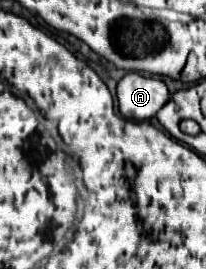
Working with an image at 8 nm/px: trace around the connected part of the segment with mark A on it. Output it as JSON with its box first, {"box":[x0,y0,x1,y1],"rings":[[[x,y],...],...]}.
{"box":[117,71,169,121],"rings":[[[131,71],[117,83],[117,99],[121,115],[145,121],[169,101],[169,91],[161,79]]]}

